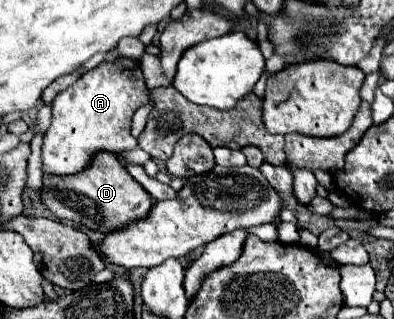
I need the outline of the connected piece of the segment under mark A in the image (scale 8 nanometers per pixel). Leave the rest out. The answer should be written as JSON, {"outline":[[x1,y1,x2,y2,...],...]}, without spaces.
{"outline":[[122,57,86,71,74,85,58,93,52,103,52,123,42,143,42,173,74,175,86,169,102,151,120,153,138,147,138,141,130,135,130,123,134,111,146,103,146,83,138,61]]}

